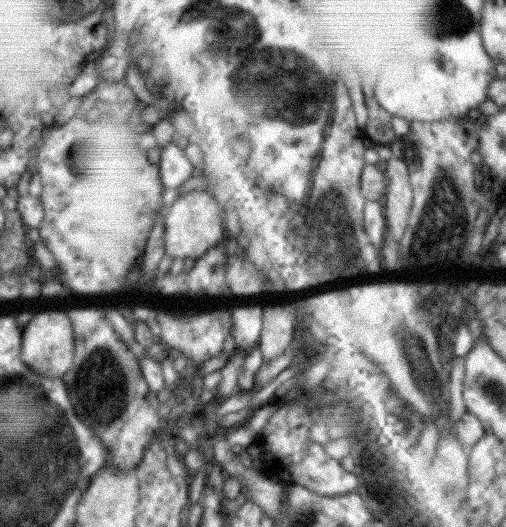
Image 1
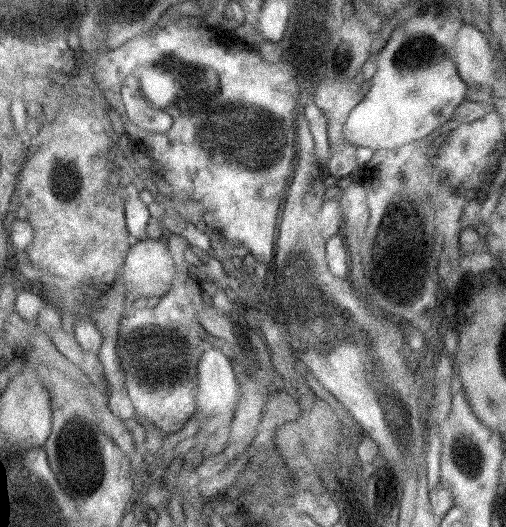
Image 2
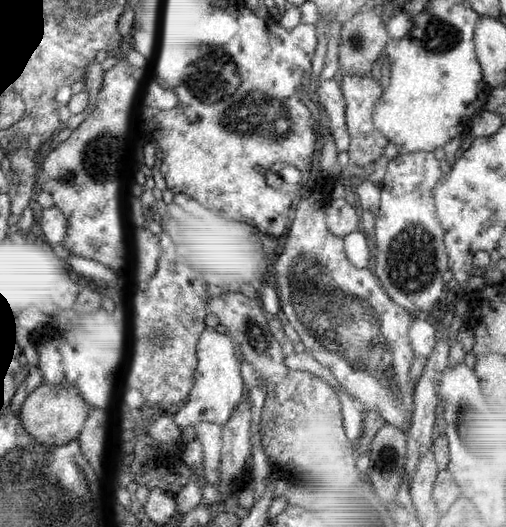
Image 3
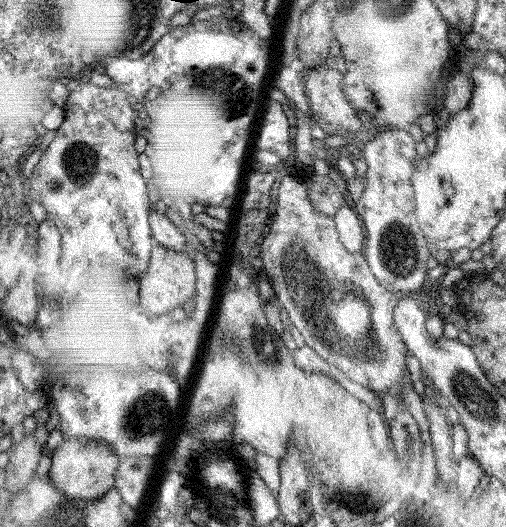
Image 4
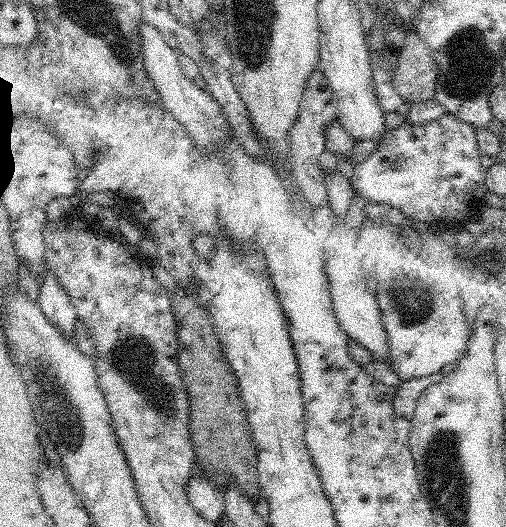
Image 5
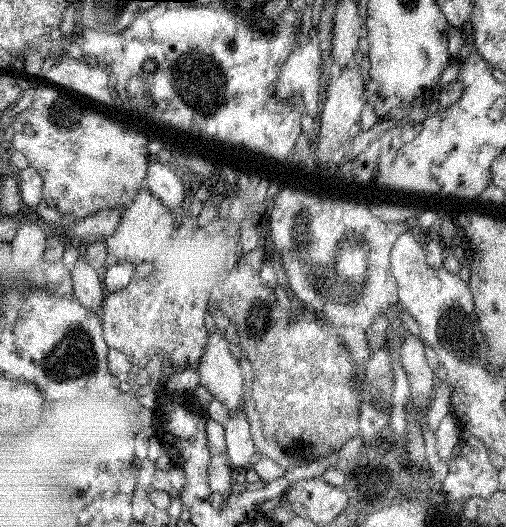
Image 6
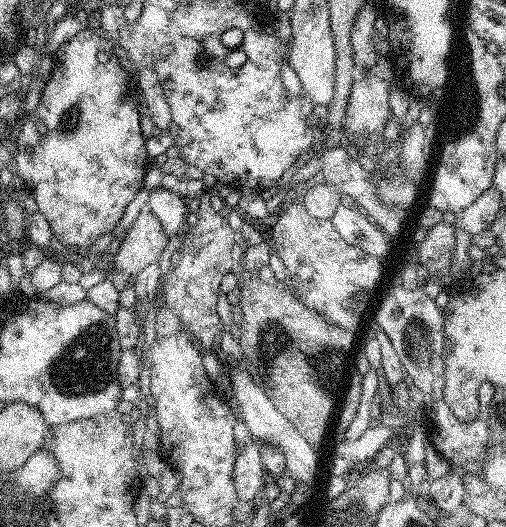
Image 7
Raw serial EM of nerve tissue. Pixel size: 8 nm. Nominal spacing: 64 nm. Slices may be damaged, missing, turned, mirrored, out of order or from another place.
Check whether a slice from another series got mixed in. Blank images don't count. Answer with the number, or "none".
5

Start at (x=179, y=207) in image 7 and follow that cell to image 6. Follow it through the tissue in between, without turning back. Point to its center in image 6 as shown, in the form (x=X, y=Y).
(x=163, y=181)

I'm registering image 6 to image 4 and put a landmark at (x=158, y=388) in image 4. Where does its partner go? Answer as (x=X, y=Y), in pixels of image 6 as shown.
(x=86, y=330)

